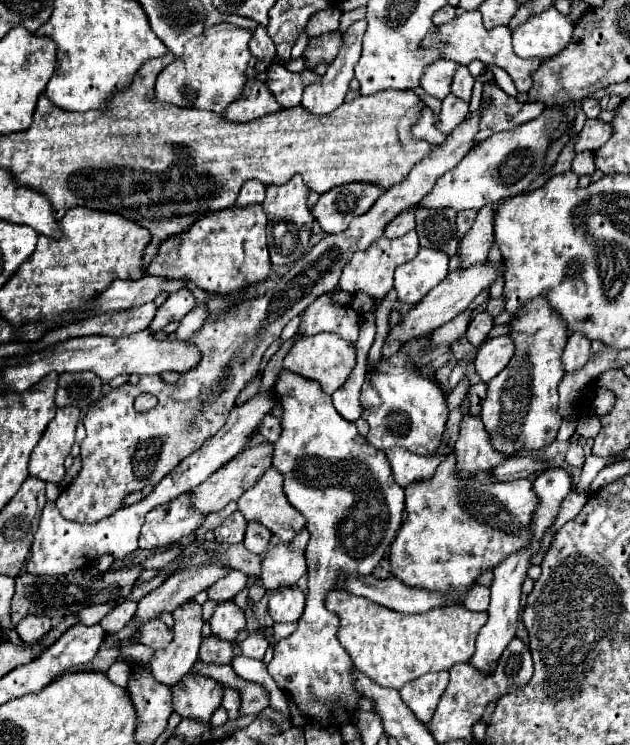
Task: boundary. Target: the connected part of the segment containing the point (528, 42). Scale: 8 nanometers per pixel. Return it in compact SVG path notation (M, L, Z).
M555 6L531 16L513 30L513 50L521 58L551 58L571 40L573 24Z

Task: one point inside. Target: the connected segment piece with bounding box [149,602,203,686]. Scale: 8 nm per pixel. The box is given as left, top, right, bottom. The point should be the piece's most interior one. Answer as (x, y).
(169, 665)

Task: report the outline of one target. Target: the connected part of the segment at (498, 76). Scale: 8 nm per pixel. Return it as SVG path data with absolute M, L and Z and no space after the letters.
M489 65L487 67L492 71L497 85L508 95L516 97L518 94L517 89L507 72L495 65Z

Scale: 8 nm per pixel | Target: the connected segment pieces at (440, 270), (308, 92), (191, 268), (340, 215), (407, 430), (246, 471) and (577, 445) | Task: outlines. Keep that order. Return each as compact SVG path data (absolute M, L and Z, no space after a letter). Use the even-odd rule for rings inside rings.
M421 248L419 254L395 270L395 290L401 302L417 304L449 274L449 256L441 250Z
M359 20L347 28L343 34L343 46L333 64L329 64L327 74L321 80L305 88L301 106L315 116L327 116L345 102L349 82L353 78L353 66L361 58L361 42L367 30L367 20Z
M261 204L231 206L229 210L223 210L223 212L219 210L213 214L205 214L205 218L199 218L199 222L195 222L189 230L169 236L165 242L161 242L155 258L147 266L147 274L165 276L165 278L181 278L211 294L231 294L235 290L261 284L263 280L267 280L271 272L271 260L269 260L267 242L265 242L265 226L267 226L267 214L263 212Z
M343 184L319 196L311 214L325 234L343 232L355 216L365 214L383 190L375 184Z
M401 350L391 358L381 358L377 366L367 370L361 388L361 406L363 420L369 424L367 440L371 446L377 450L401 446L419 456L427 456L439 446L449 414L439 384L433 378L423 376Z
M259 444L243 450L225 466L221 466L217 472L213 472L205 482L201 482L197 488L191 490L191 506L195 506L195 510L201 514L211 514L211 512L219 512L229 502L239 500L241 494L249 490L263 476L263 472L271 464L271 458L273 458L273 444Z
M579 434L571 436L567 462L569 462L569 466L575 466L575 468L583 468L583 464L585 464L585 450L583 450L583 442L581 442Z

